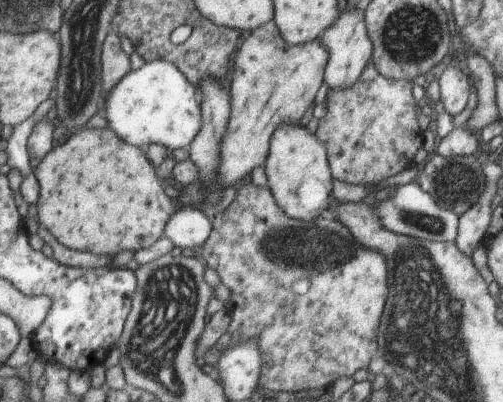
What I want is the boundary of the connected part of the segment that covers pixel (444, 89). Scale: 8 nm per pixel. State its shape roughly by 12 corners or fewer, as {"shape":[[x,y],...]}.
{"shape":[[453,63],[437,80],[446,114],[460,114],[468,102],[471,80]]}

